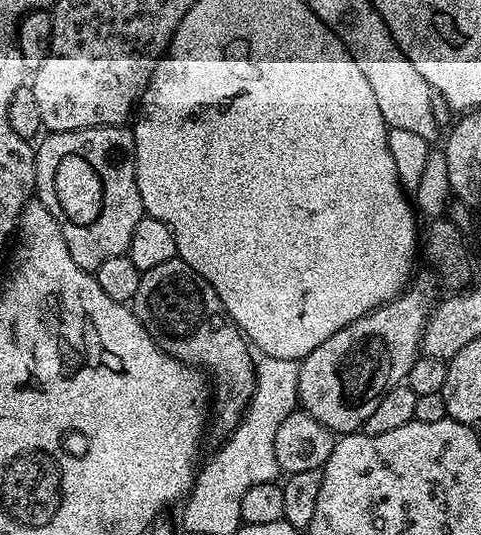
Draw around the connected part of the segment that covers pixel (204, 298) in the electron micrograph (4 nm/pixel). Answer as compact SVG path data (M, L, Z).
M174 259L167 263L159 263L159 267L151 267L151 271L142 273L139 291L132 299L131 308L162 353L175 358L182 365L194 367L206 365L217 376L217 406L213 409L214 417L211 417L211 421L222 429L222 434L232 433L240 423L249 400L253 398L253 384L257 382L255 357L249 342L245 340L237 324L230 319L229 312L223 307L219 295L215 295L211 283L200 277L186 261Z

